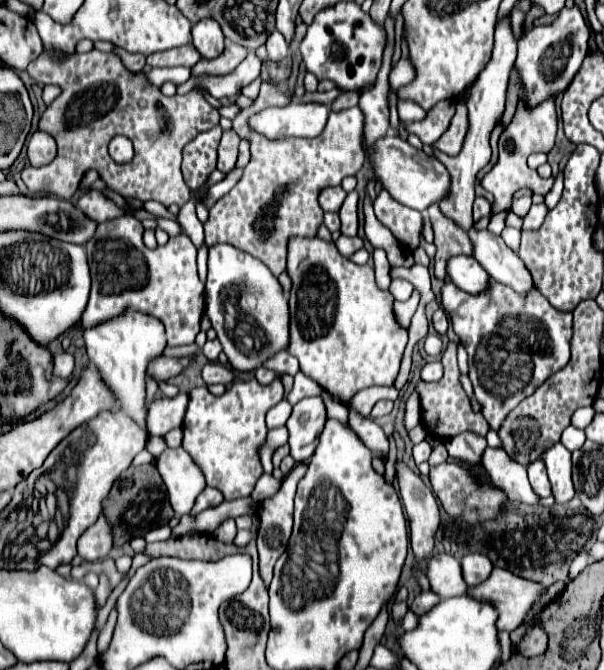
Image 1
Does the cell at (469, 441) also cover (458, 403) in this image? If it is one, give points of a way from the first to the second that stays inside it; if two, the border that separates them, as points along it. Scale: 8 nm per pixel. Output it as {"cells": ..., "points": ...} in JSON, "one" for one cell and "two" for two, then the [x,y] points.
{"cells":"two","points":[[444,440],[447,440],[449,437],[454,437],[459,433],[464,433],[468,430],[476,431],[478,434],[486,436]]}

